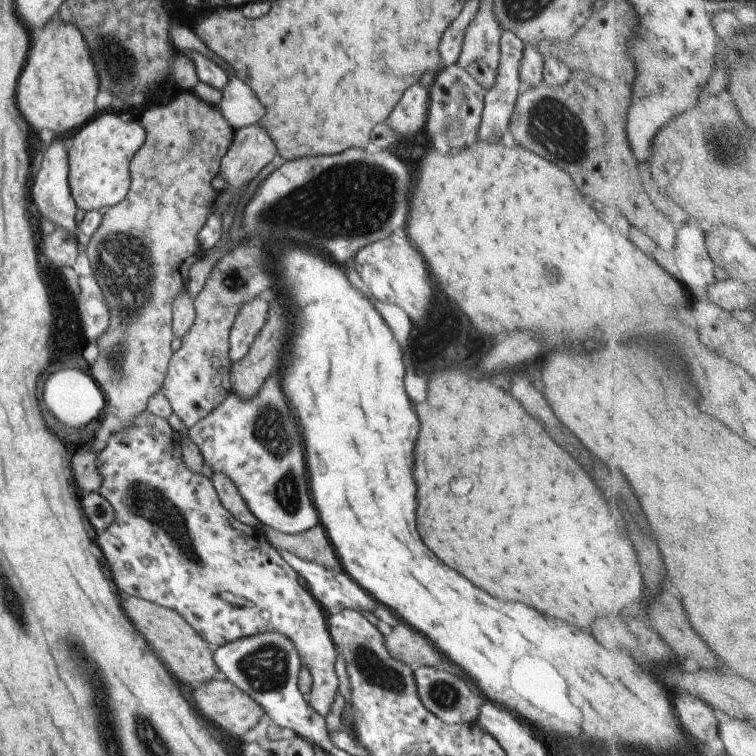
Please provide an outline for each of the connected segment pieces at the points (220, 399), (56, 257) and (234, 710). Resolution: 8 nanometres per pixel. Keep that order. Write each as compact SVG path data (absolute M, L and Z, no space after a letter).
M240 244L232 249L230 254L218 260L214 266L204 288L194 299L196 314L190 330L181 338L181 346L172 353L168 374L163 382L162 392L170 402L173 412L182 420L186 427L194 426L201 418L210 414L219 404L222 404L232 392L230 382L231 360L229 359L229 334L240 308L260 296L264 290L274 288L274 278L268 274L268 258L256 246Z
M56 228L50 236L44 236L44 240L42 240L42 252L56 266L72 267L78 258L79 251L77 238L62 228Z
M220 676L214 677L214 680L204 684L202 688L192 690L192 698L194 698L194 706L198 708L198 712L202 712L204 718L208 718L220 730L224 730L226 734L231 734L234 738L242 738L248 730L266 717L266 710L258 702L254 702L248 694L244 694L232 682Z

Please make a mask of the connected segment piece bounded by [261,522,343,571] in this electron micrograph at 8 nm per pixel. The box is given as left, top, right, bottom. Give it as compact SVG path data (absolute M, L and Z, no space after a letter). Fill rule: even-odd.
M320 522L302 534L284 534L268 526L263 527L261 531L275 549L282 548L282 550L288 550L292 554L298 554L298 552L316 554L316 556L320 556L322 564L326 564L326 568L335 571L343 570L325 528L322 528Z

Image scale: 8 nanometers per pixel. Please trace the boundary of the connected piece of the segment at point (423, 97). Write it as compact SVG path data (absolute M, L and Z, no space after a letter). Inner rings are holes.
M418 83L410 86L389 114L388 126L396 130L402 139L417 136L426 124L429 102L429 88Z

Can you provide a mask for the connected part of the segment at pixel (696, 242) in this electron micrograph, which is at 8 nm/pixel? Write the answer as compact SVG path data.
M689 220L678 229L676 262L688 286L709 288L718 282L716 262L706 249L706 234L697 221Z

